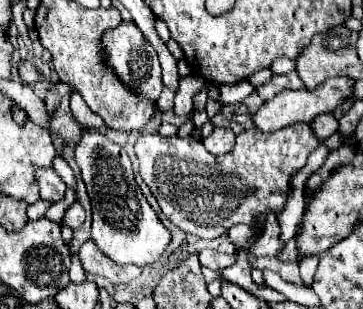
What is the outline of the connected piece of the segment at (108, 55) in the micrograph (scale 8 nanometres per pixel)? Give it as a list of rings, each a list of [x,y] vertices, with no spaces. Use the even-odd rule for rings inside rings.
[[[120,23],[116,29],[110,29],[102,35],[100,41],[104,65],[112,69],[112,73],[136,95],[150,101],[156,101],[162,91],[162,77],[160,77],[160,63],[154,47],[144,39],[142,31],[134,23]]]

